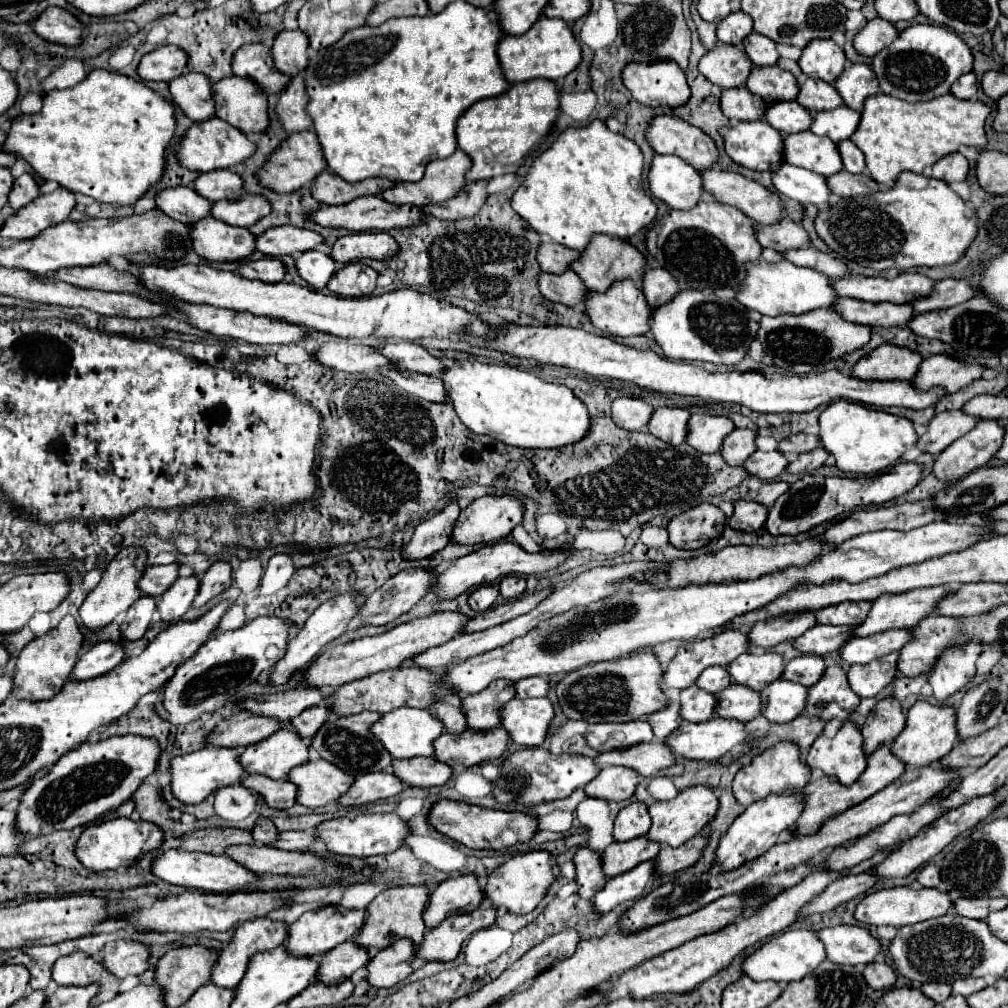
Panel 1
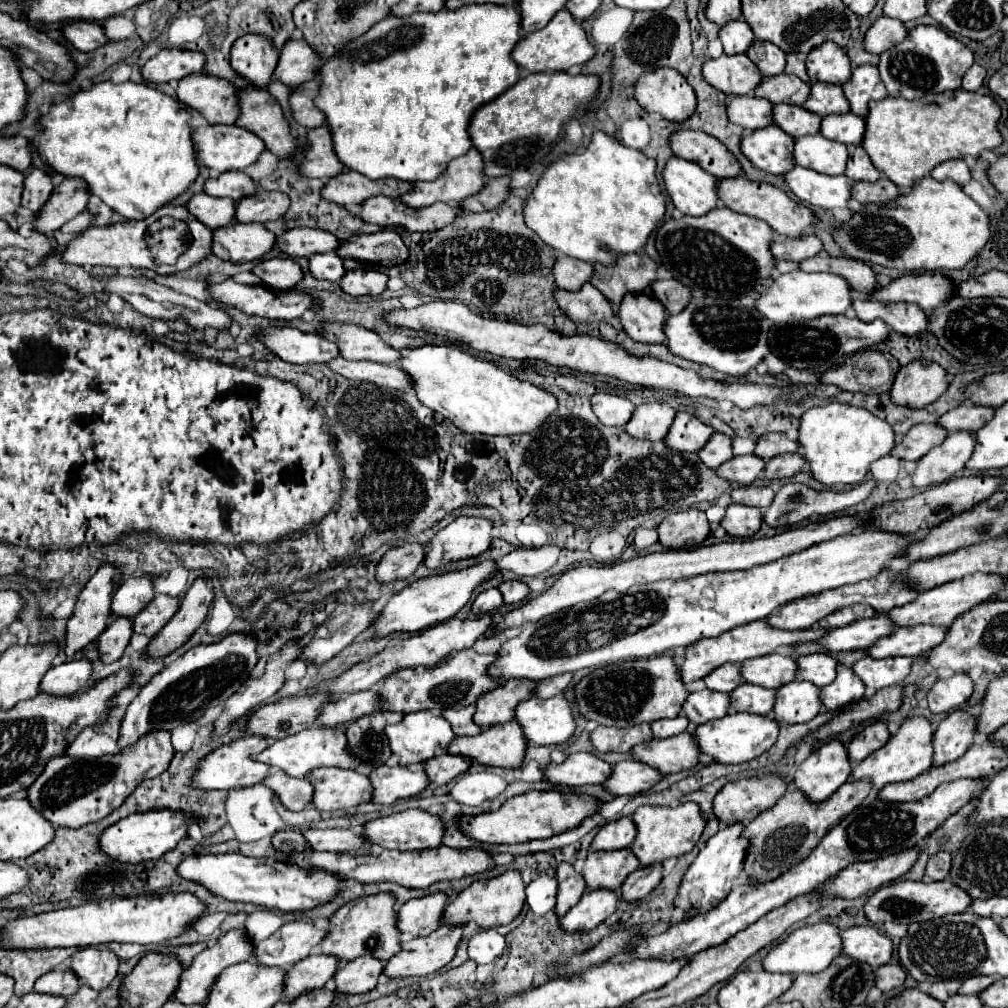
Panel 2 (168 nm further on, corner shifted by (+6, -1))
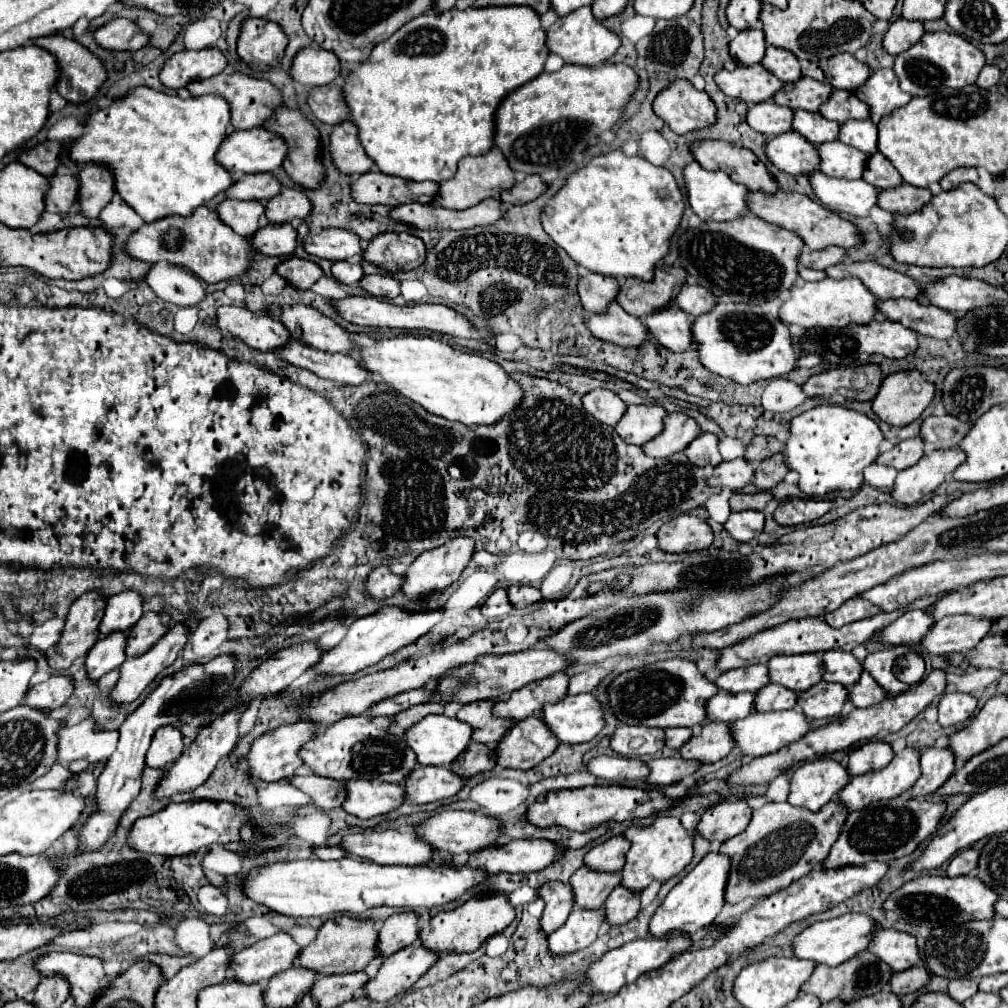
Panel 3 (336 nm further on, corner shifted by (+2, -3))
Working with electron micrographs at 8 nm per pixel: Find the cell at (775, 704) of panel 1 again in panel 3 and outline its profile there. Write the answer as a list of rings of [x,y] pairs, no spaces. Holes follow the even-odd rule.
[[[819,681],[807,691],[799,693],[797,707],[807,715],[807,719],[831,719],[837,717],[847,701],[847,689],[839,683]]]

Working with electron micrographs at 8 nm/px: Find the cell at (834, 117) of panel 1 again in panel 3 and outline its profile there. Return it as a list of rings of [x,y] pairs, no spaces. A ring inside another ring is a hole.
[[[871,119],[847,121],[841,125],[839,141],[851,147],[857,147],[863,153],[875,153],[877,151],[877,125]]]

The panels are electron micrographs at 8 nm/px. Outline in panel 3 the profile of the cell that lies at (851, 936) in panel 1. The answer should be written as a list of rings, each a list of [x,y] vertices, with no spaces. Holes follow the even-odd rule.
[[[879,929],[873,933],[869,951],[885,961],[893,971],[903,971],[919,963],[919,949],[909,933]]]

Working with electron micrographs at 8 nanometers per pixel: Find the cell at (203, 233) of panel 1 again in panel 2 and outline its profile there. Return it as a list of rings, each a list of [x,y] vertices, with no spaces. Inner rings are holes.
[[[239,223],[213,233],[213,253],[223,261],[245,263],[261,259],[275,245],[275,235],[263,223]]]

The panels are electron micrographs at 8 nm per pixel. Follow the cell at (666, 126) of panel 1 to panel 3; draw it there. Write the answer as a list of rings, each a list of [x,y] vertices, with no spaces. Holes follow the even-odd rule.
[[[693,141],[691,153],[695,161],[707,171],[725,171],[733,181],[745,185],[751,191],[777,191],[775,179],[765,165],[743,147],[735,147],[723,141]]]

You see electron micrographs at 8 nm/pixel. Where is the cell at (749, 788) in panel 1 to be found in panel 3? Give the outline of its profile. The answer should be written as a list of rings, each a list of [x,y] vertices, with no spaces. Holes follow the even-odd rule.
[[[745,799],[719,801],[703,813],[697,831],[709,841],[723,843],[739,835],[747,827],[747,823],[751,821],[751,813],[753,809],[749,809]]]

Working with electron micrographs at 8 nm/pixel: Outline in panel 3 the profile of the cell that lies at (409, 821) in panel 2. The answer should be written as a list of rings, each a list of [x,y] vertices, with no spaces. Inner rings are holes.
[[[441,811],[435,813],[433,817],[417,823],[413,827],[415,835],[429,843],[435,849],[443,849],[449,853],[475,853],[483,847],[495,845],[499,839],[499,823],[495,819],[491,819],[489,815],[479,815],[479,813],[471,813],[471,811]]]

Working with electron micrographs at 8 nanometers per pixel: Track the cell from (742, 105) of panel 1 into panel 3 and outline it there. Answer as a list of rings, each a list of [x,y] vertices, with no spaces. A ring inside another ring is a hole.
[[[773,101],[755,103],[747,109],[747,123],[757,133],[763,133],[765,137],[775,137],[791,129],[793,111],[789,107],[775,105]]]

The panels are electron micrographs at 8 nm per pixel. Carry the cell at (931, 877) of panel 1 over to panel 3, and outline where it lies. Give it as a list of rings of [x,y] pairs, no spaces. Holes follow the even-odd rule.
[[[965,849],[959,851],[947,865],[947,875],[957,877],[957,875],[969,875],[975,871],[975,863],[979,859],[979,853],[975,849]]]

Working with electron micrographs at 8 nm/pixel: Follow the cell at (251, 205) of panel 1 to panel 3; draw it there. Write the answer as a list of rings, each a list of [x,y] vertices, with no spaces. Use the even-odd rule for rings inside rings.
[[[283,189],[279,195],[267,201],[265,217],[269,223],[287,223],[293,217],[305,219],[311,211],[309,199],[303,195],[303,191],[297,189]]]

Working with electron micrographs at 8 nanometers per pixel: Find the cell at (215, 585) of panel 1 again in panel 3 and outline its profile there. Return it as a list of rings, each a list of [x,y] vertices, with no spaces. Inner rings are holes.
[[[177,621],[149,651],[137,657],[127,657],[119,667],[121,677],[111,691],[111,699],[117,703],[135,701],[141,691],[183,651],[189,639],[189,629],[183,621]]]

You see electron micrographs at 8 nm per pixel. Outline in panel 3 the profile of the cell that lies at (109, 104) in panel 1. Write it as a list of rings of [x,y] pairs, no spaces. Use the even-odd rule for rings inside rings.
[[[135,87],[105,109],[89,113],[83,133],[69,147],[69,159],[77,165],[103,165],[113,173],[115,193],[145,221],[151,223],[165,215],[191,215],[191,211],[217,193],[225,191],[233,179],[229,171],[215,163],[215,151],[229,129],[229,105],[223,97],[205,95],[181,99],[149,87]]]

